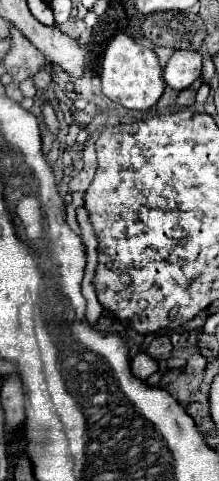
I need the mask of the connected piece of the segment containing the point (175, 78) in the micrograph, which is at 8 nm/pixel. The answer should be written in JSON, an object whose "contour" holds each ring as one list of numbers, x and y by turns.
{"contour":[[175,51,163,69,163,79,175,91,183,91,201,77,201,53]]}

